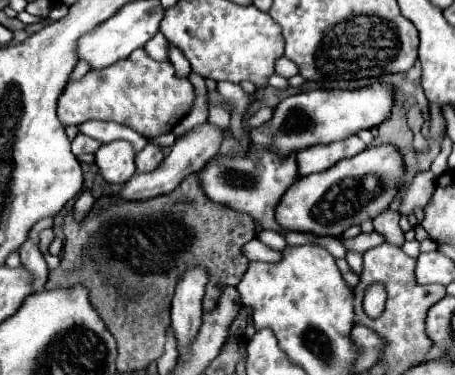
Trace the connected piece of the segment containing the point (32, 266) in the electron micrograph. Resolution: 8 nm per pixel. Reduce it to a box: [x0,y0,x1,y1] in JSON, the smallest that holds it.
[19,218,53,292]

